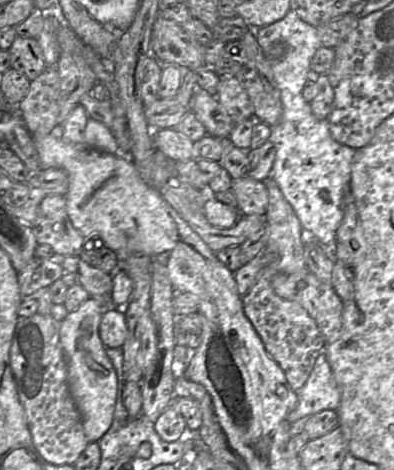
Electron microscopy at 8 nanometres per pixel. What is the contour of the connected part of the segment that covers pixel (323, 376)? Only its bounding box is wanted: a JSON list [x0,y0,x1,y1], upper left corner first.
[287,347,341,424]

